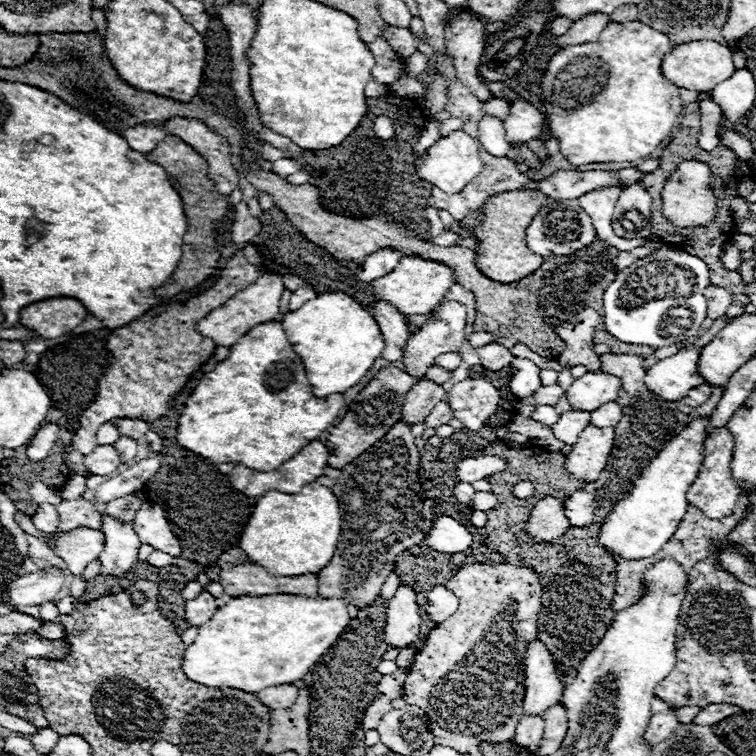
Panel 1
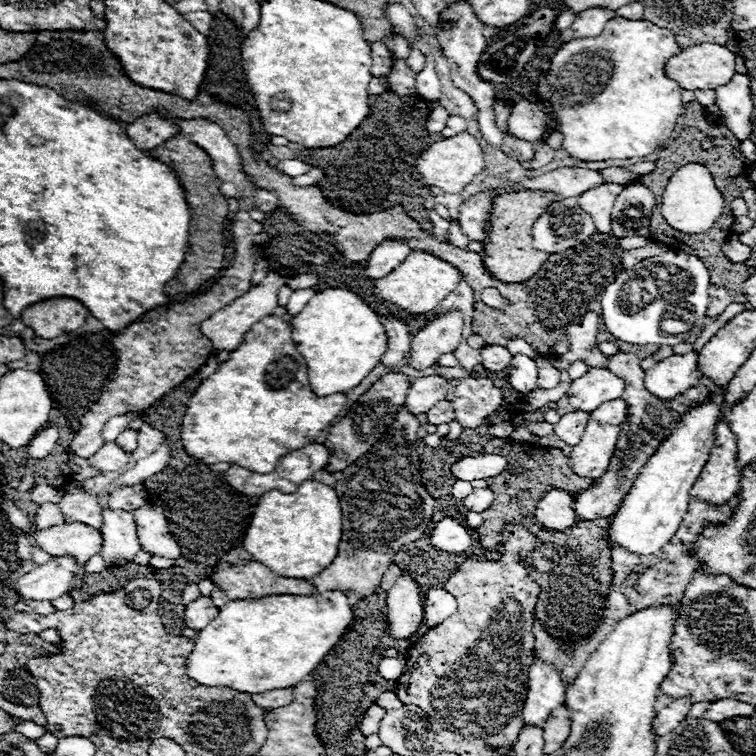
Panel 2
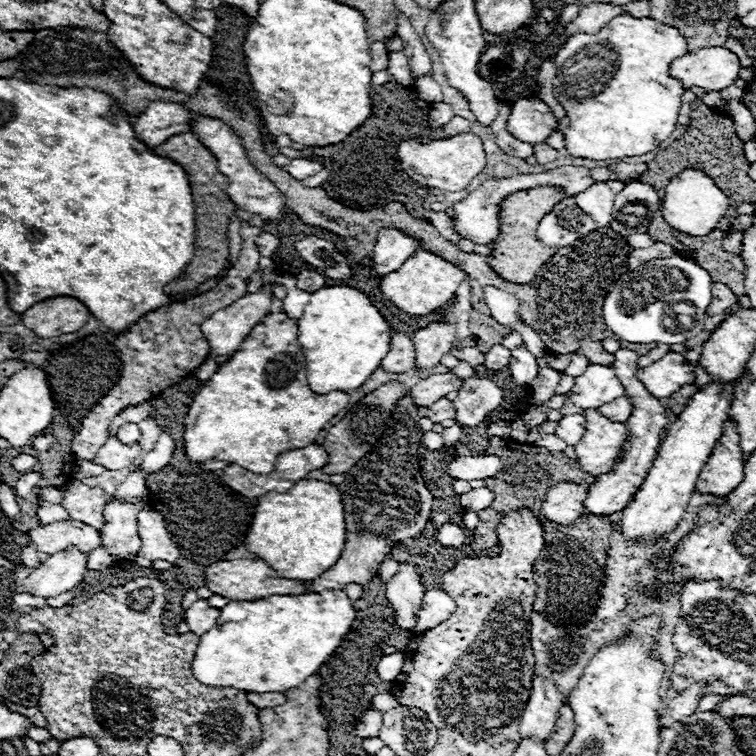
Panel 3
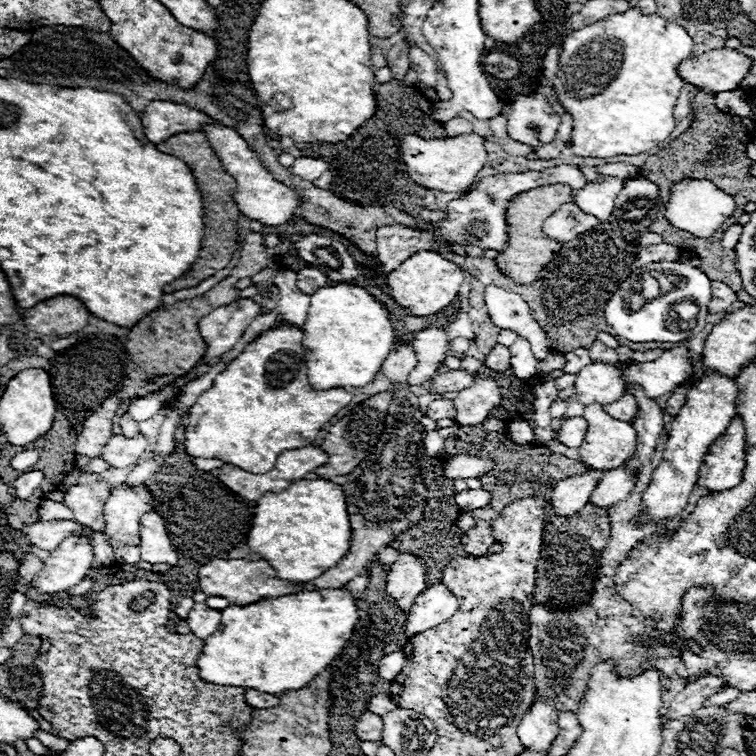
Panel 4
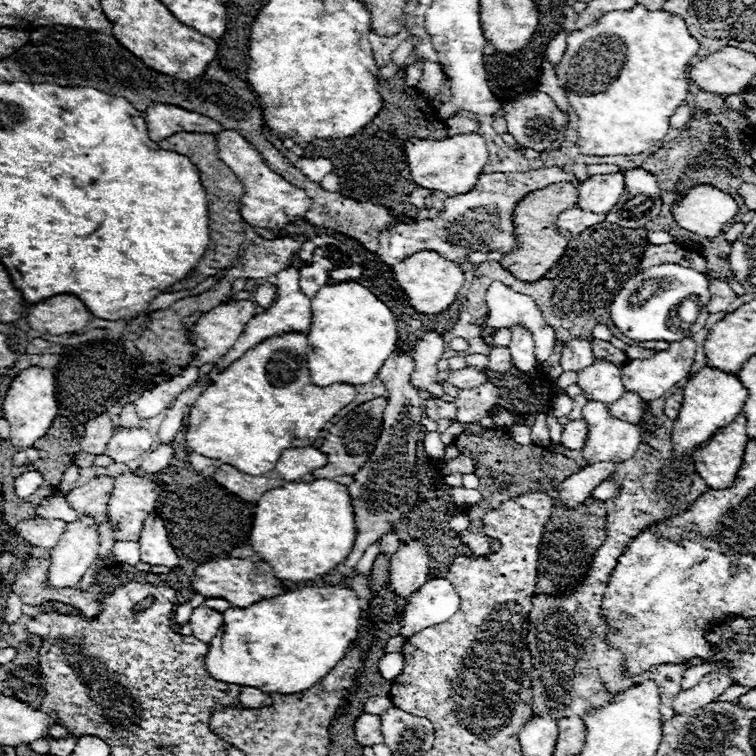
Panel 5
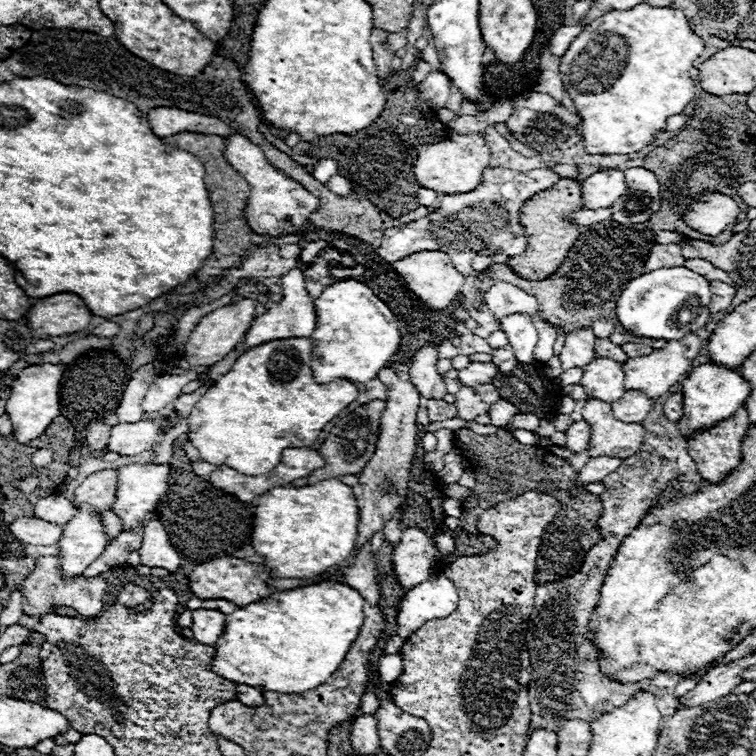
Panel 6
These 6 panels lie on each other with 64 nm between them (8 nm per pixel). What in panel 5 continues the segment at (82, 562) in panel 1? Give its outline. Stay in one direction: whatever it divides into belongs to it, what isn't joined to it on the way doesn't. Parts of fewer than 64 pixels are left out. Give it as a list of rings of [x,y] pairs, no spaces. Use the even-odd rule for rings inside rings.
[[[36,518],[36,520],[22,520],[16,526],[16,532],[30,542],[32,546],[42,546],[42,548],[54,548],[60,540],[60,536],[66,530],[66,522],[64,520],[44,520],[44,518]]]

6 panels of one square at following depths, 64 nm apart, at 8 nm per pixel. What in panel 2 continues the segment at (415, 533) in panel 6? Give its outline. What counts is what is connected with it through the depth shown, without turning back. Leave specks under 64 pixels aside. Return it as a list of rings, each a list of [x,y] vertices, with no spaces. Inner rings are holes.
[[[402,574],[386,596],[388,604],[388,632],[392,638],[412,638],[422,622],[422,602],[418,584]]]

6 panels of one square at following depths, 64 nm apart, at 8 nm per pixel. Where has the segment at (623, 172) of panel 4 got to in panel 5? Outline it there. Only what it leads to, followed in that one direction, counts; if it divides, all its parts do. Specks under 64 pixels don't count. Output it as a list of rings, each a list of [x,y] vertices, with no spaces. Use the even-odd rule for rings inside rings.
[[[592,164],[592,166],[588,166],[588,172],[590,172],[590,176],[594,176],[594,174],[612,174],[612,172],[624,172],[620,166],[616,166],[616,164]]]

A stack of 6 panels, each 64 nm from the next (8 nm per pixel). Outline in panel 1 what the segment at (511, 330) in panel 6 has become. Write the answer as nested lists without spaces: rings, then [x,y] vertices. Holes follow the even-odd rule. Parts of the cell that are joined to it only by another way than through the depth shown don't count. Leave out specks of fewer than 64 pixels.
[[[514,358],[510,368],[512,368],[512,380],[510,380],[508,388],[514,396],[528,398],[542,386],[540,368],[534,362],[530,362],[526,358]]]

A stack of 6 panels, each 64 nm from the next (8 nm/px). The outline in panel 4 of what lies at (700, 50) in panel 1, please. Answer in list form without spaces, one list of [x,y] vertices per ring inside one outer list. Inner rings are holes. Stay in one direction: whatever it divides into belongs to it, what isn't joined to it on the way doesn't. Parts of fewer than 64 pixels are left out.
[[[718,48],[708,50],[690,60],[682,60],[678,74],[686,84],[694,84],[708,92],[736,90],[752,66],[752,58],[738,50]]]

